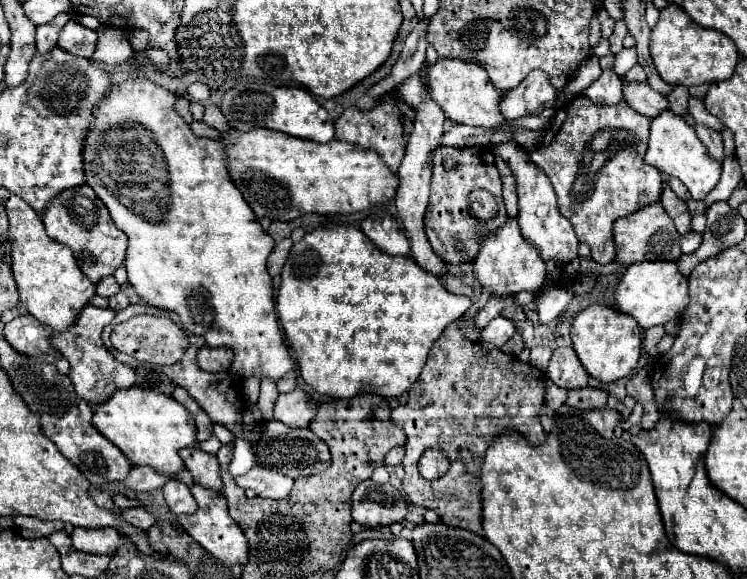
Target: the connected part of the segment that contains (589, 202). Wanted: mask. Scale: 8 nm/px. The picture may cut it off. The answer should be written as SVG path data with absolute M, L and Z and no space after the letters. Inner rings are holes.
M580 95L574 101L560 107L546 127L540 145L528 153L530 161L540 167L558 197L560 213L572 223L578 241L586 243L592 249L592 259L598 263L612 263L616 259L616 245L612 225L616 219L636 213L640 207L658 203L664 183L662 173L644 161L644 153L648 149L648 133L650 133L650 119L636 113L628 103L618 103L612 107L596 105L588 97Z

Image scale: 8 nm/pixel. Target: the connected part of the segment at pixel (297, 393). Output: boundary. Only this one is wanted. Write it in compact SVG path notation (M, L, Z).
M296 387L290 393L282 393L274 407L274 419L290 427L308 427L316 415L318 403L310 401L310 391Z

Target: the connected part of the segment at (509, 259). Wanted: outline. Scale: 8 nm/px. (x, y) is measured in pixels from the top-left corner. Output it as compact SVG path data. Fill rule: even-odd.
M508 219L500 231L482 241L480 255L474 261L474 277L484 289L494 293L538 293L546 283L546 263L540 259L534 247L528 247L528 243L524 243L516 219Z

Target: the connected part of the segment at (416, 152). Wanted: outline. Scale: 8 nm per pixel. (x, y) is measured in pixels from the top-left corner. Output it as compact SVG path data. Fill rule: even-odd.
M426 95L426 99L414 109L416 111L416 119L414 119L414 129L410 133L410 141L406 147L406 155L402 159L402 165L398 169L400 175L400 185L398 185L398 193L394 199L394 205L398 209L398 217L404 223L404 229L408 233L410 239L410 251L412 251L412 259L426 271L432 271L432 275L442 277L448 273L446 263L432 251L426 233L424 233L424 215L426 215L426 207L428 207L428 193L430 193L430 177L432 177L432 151L440 145L442 133L444 133L444 111L438 107L438 103L434 99L430 99L430 95Z

